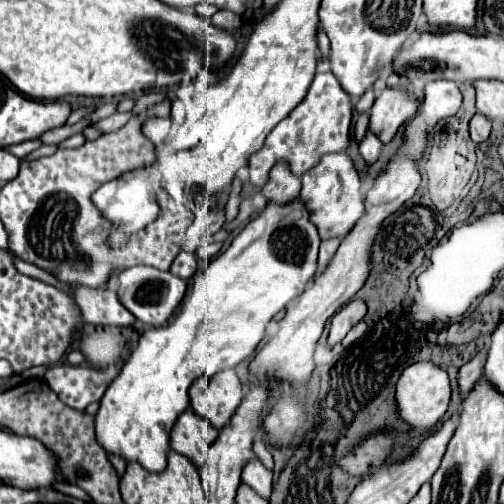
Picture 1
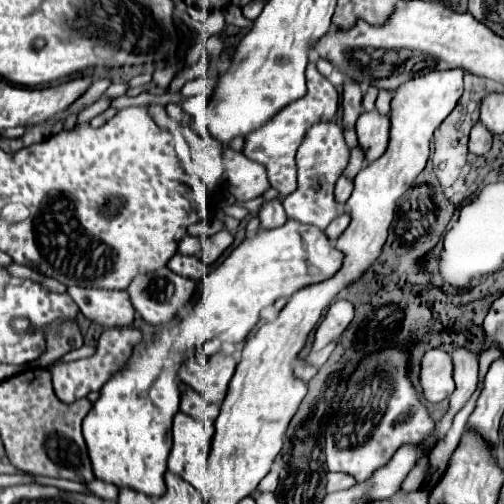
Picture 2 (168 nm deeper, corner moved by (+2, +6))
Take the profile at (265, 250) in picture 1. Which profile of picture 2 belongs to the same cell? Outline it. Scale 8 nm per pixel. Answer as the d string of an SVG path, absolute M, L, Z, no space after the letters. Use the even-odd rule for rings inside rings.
M289 219L283 227L265 231L259 229L253 239L245 239L239 247L231 251L231 255L215 269L209 271L207 279L201 283L197 293L197 303L185 319L181 319L175 327L163 327L163 331L155 333L151 341L145 341L137 347L135 355L127 363L127 367L107 381L107 385L101 389L99 401L93 405L93 409L83 419L83 437L87 443L89 459L93 465L95 479L101 479L105 483L113 483L119 489L135 489L143 495L161 497L165 493L165 471L167 471L167 455L171 451L171 421L173 415L179 411L179 389L177 389L177 367L191 355L197 353L197 349L205 347L207 355L213 355L221 351L223 343L241 343L249 335L249 331L257 325L259 313L263 307L273 305L279 297L291 297L297 293L297 289L303 289L305 285L321 283L329 277L333 277L341 265L343 265L343 253L335 249L335 245L329 241L325 231L303 225L299 221Z

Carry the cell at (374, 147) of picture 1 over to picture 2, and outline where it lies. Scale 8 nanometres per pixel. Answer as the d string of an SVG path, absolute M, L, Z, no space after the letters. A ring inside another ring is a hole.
M341 177L339 181L337 181L337 185L335 185L335 197L337 197L337 201L341 201L341 205L345 205L347 203L347 199L351 197L351 191L353 191L353 183L349 181L349 179L345 179L345 177Z

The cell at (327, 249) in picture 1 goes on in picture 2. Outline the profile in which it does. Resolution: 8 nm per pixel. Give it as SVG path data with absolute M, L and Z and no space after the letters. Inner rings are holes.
M343 213L341 217L337 217L337 221L333 221L327 229L325 229L325 235L331 239L331 241L335 241L345 229L347 229L347 225L349 225L349 221L351 221L351 217L349 217L349 213Z

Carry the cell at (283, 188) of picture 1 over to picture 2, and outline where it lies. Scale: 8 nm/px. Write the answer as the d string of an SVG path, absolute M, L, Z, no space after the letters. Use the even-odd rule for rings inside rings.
M281 199L275 201L267 201L261 211L259 211L259 221L261 221L261 229L275 229L277 225L283 225L283 221L287 219L285 209L281 205Z

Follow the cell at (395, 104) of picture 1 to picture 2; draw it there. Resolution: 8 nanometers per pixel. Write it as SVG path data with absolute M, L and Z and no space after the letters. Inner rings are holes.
M377 111L371 113L363 113L355 125L357 131L357 143L365 153L365 161L371 163L375 159L379 159L385 149L387 149L387 141L389 141L389 117L387 115L379 115Z

